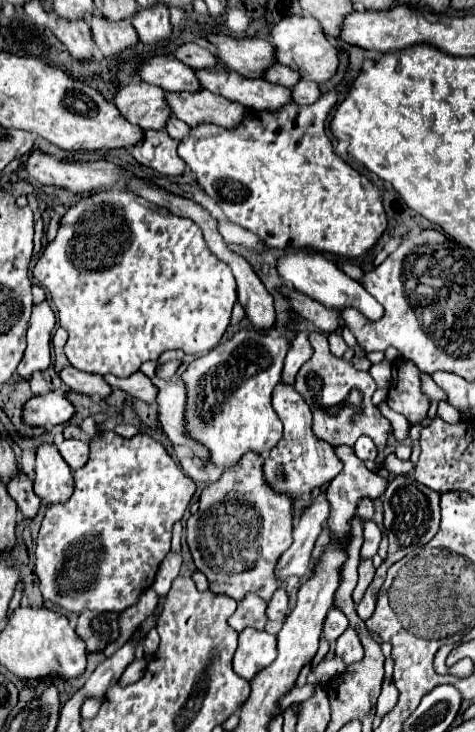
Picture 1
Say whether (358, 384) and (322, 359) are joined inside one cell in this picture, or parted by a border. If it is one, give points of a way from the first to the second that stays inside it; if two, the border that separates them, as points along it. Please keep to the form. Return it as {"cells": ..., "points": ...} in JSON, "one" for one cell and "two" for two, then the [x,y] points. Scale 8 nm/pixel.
{"cells":"one","points":[[348,370]]}

